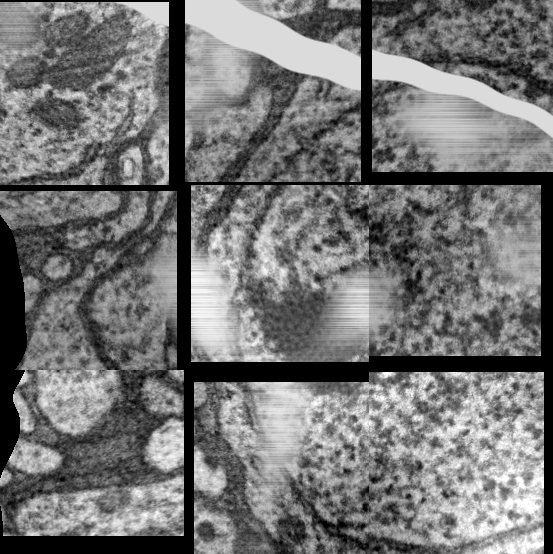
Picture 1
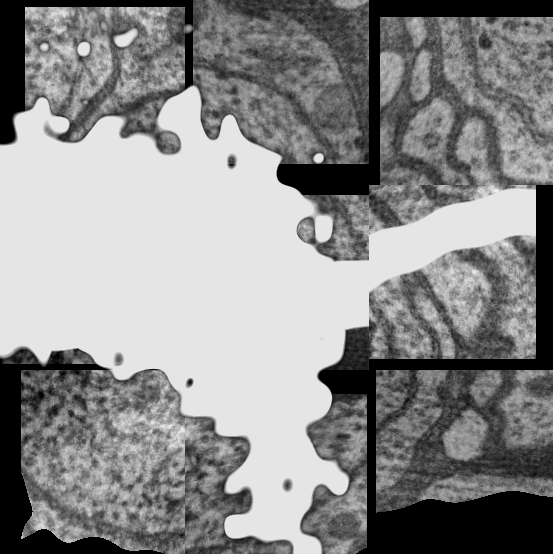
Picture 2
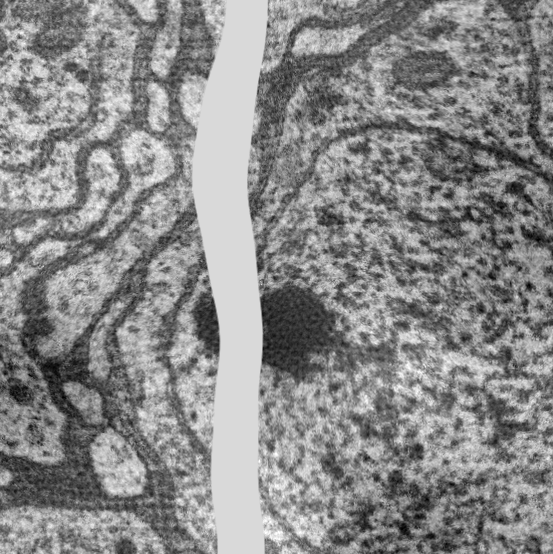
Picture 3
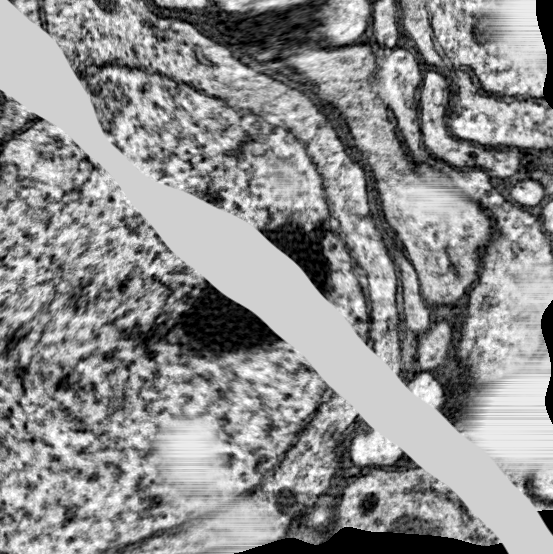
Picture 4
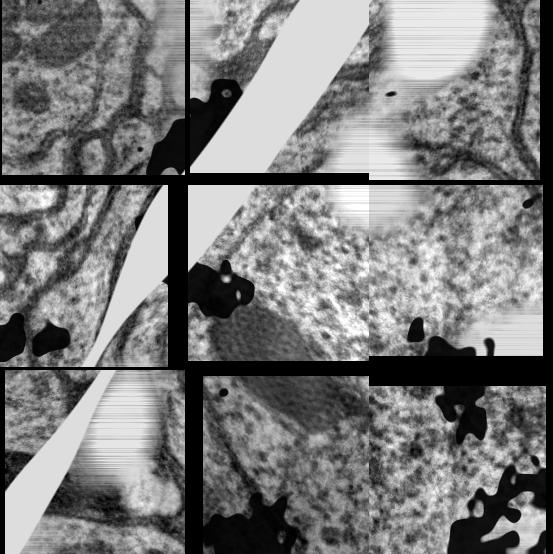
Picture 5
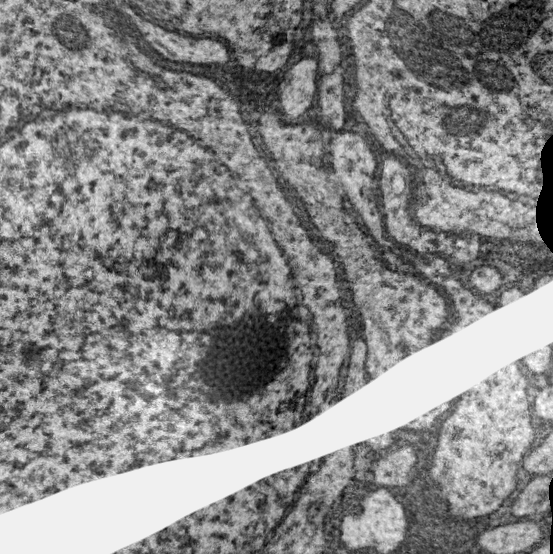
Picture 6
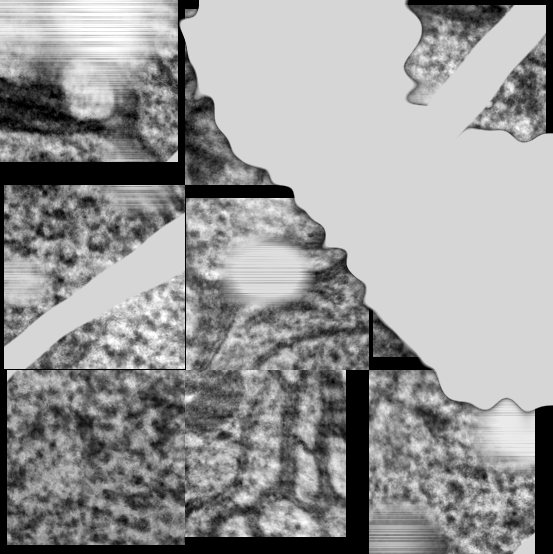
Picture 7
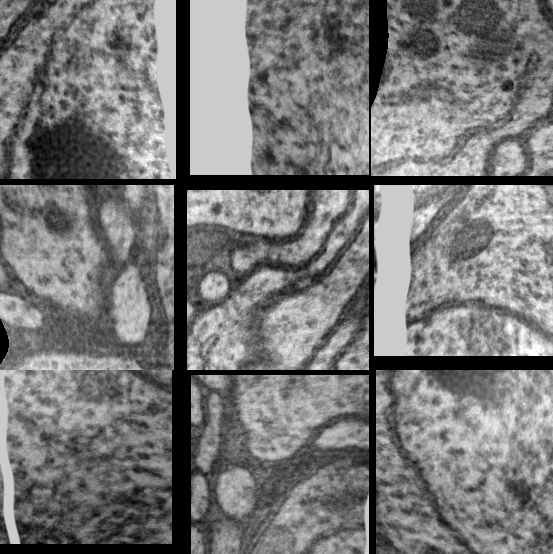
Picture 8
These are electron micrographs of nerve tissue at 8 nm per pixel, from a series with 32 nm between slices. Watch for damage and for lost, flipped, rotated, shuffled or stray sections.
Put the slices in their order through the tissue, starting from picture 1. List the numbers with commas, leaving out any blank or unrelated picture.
1, 6, 4, 5, 7, 3, 8, 2

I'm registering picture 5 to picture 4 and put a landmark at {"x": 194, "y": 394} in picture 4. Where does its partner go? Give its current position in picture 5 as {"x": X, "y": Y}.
{"x": 335, "y": 468}

